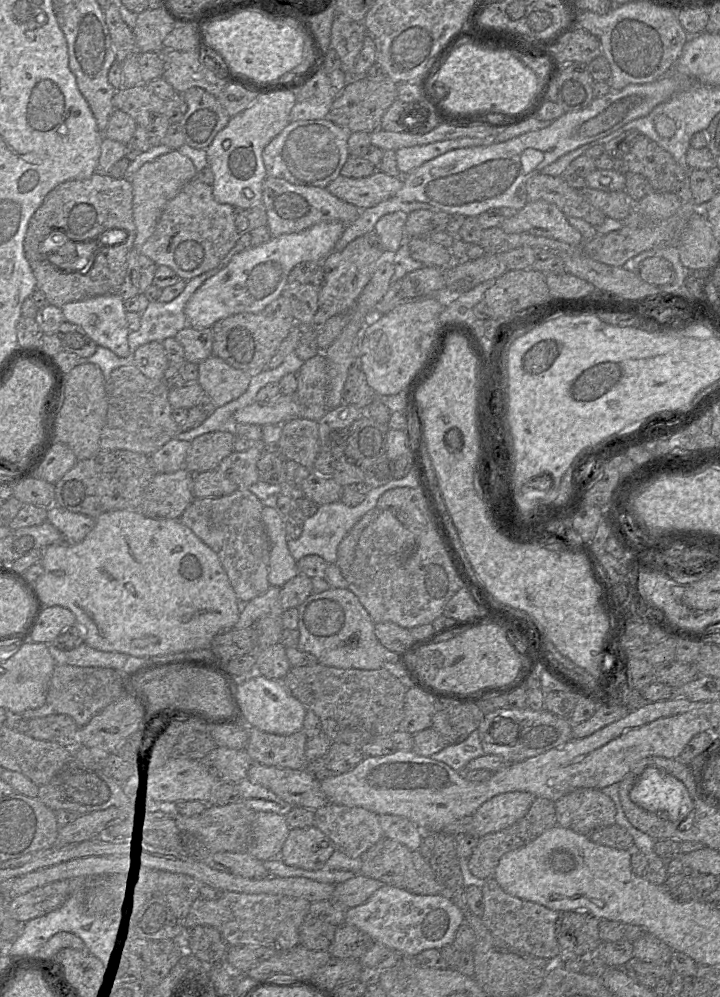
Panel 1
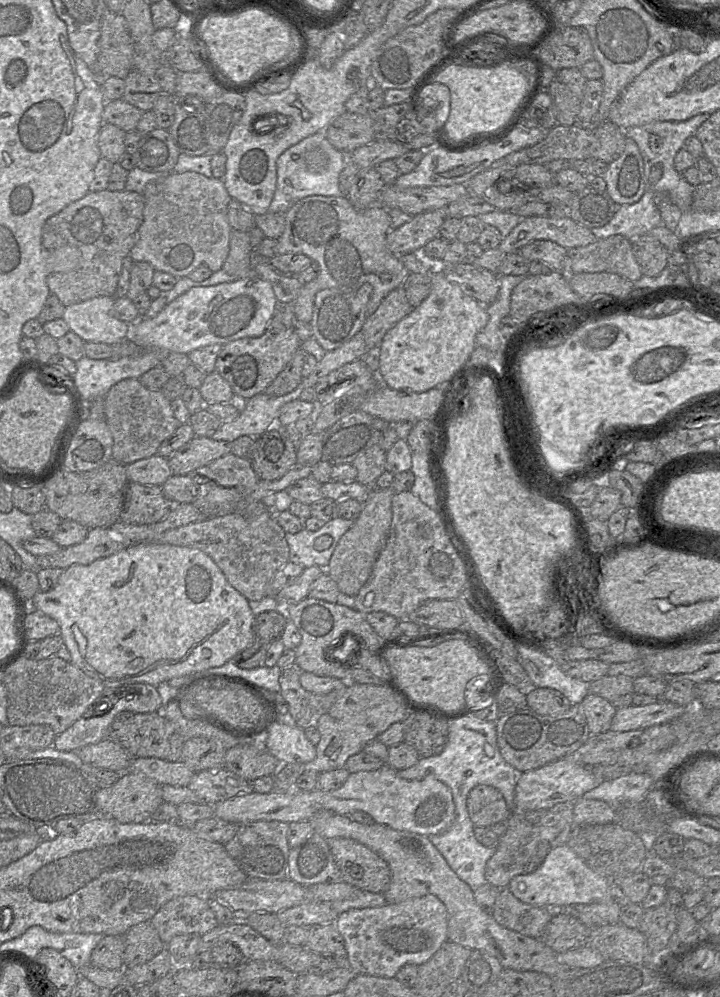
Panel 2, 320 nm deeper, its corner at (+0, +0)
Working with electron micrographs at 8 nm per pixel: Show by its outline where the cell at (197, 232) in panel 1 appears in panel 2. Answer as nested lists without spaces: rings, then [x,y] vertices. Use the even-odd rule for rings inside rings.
[[[170,172],[155,182],[156,192],[145,198],[142,224],[129,257],[133,262],[146,262],[155,271],[165,272],[176,278],[187,277],[200,266],[208,267],[213,273],[222,269],[229,253],[232,231],[228,221],[228,204],[231,197],[223,179],[208,178],[197,172]]]

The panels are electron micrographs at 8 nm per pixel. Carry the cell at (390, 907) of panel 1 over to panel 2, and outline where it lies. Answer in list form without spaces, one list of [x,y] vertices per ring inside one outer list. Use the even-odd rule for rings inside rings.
[[[434,895],[380,907],[352,908],[335,920],[347,952],[346,965],[356,974],[395,977],[405,964],[421,965],[447,941],[448,912]]]

